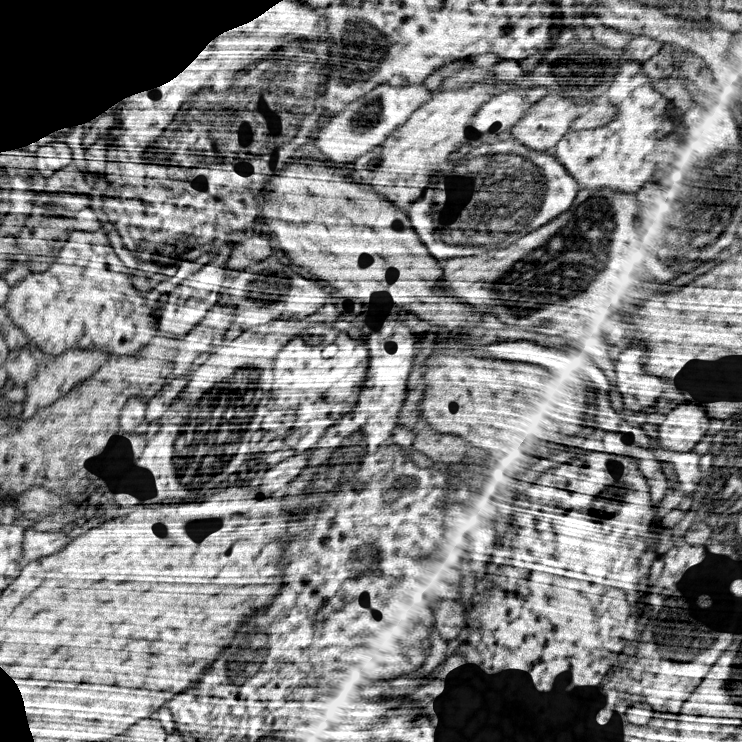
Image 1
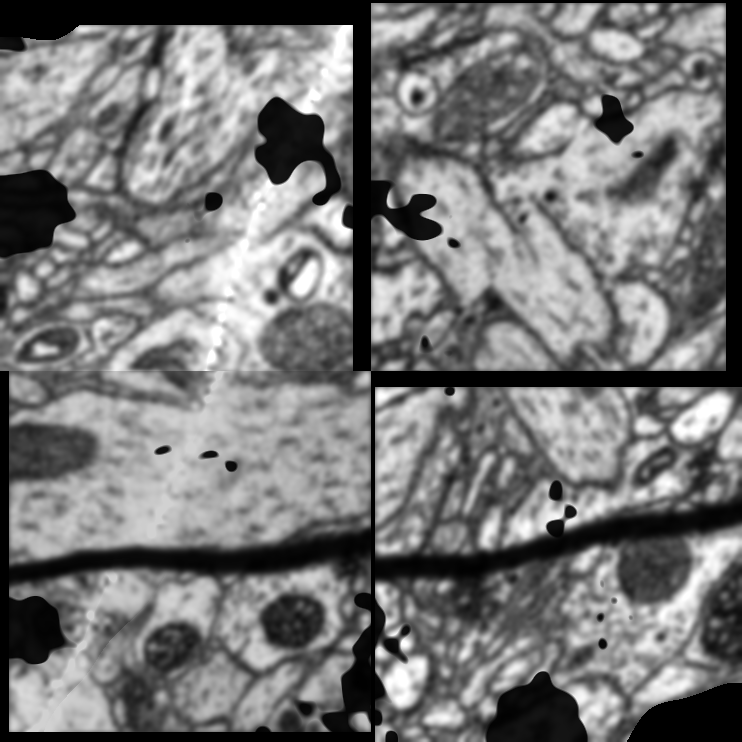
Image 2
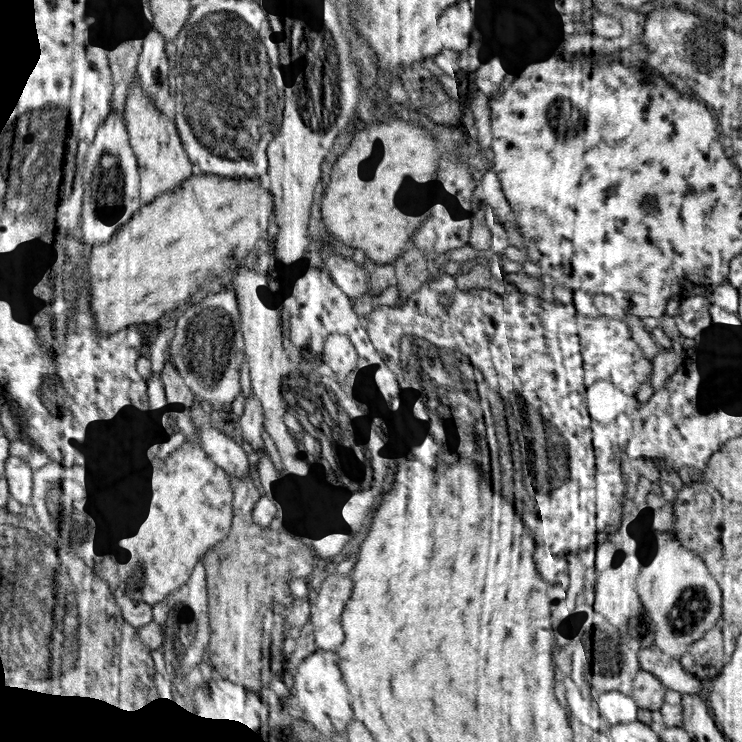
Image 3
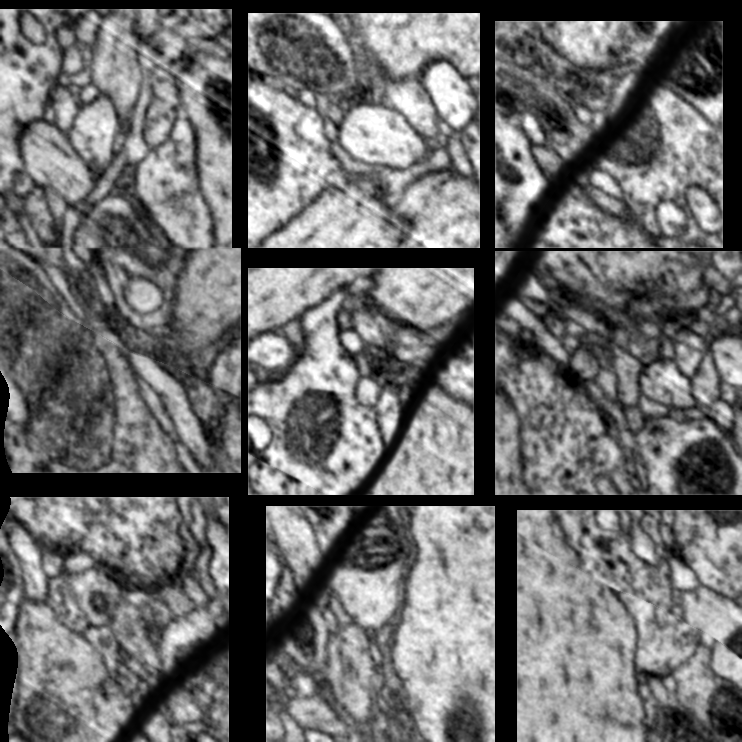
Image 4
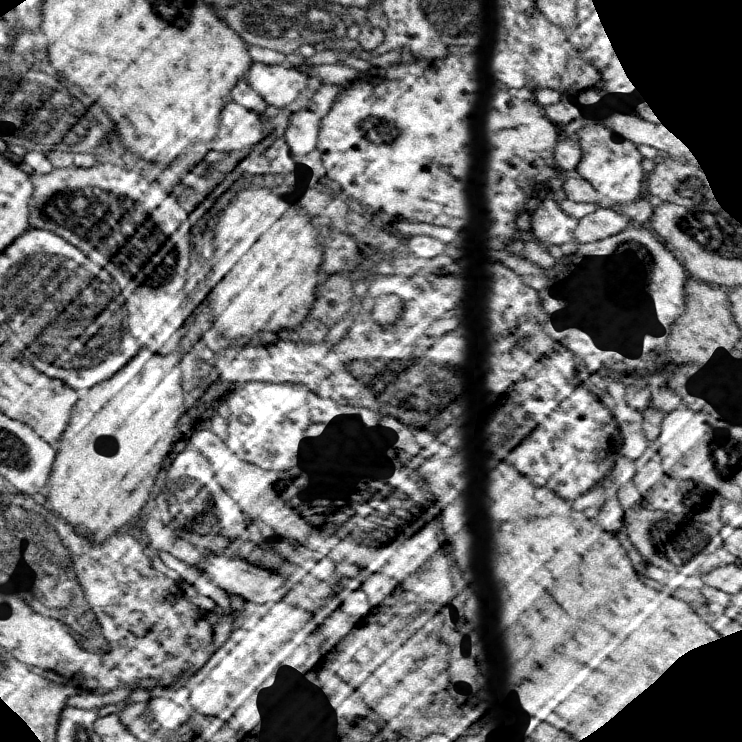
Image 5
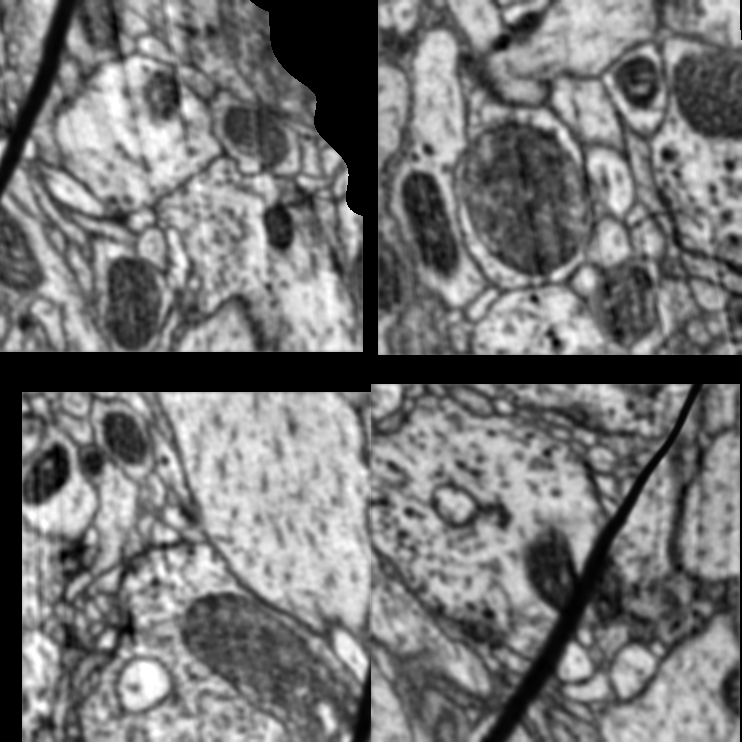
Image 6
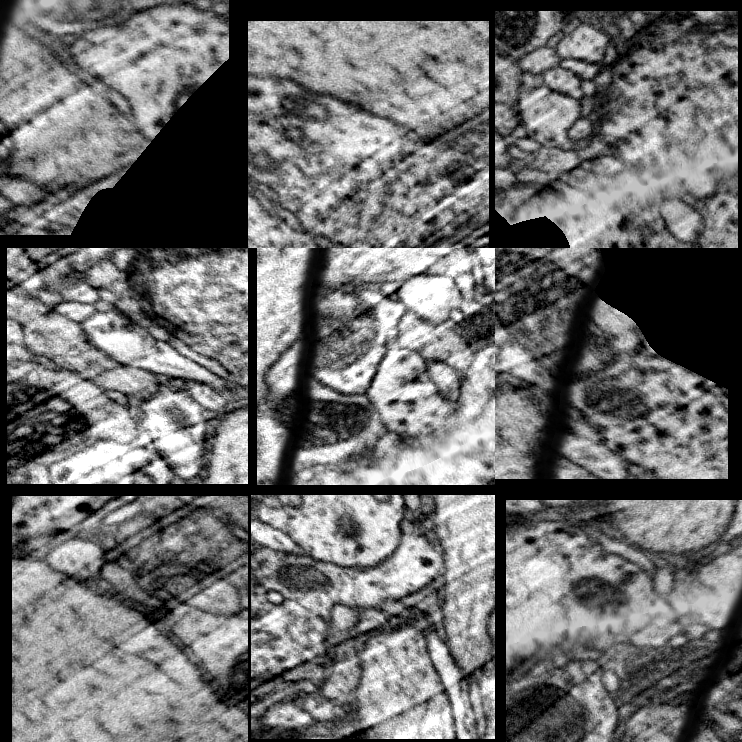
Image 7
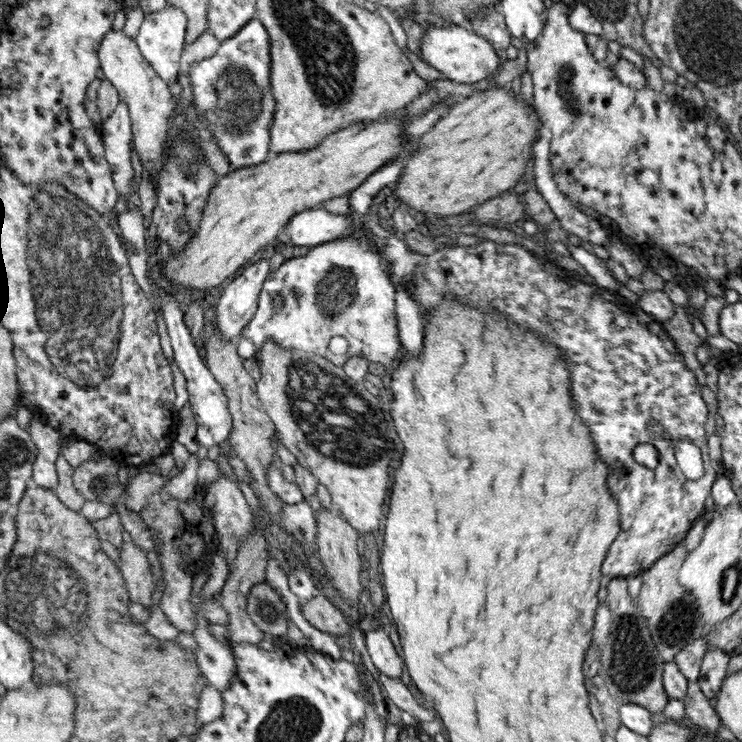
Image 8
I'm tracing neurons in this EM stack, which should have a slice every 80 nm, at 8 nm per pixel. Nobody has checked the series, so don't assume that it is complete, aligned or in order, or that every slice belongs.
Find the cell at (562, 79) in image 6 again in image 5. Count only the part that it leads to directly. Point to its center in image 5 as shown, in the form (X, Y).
(20, 389)

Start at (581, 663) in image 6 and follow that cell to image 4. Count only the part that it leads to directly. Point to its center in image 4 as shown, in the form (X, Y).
(454, 99)

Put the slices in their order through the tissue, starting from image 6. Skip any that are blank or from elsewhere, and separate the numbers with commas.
6, 3, 5, 1, 7, 8, 4, 2

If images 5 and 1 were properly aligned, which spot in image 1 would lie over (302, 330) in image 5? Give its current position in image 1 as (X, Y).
(403, 413)

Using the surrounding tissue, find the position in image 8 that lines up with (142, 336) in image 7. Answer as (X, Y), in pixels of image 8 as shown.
(195, 407)

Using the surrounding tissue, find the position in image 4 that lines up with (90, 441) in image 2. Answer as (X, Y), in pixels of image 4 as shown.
(458, 662)

